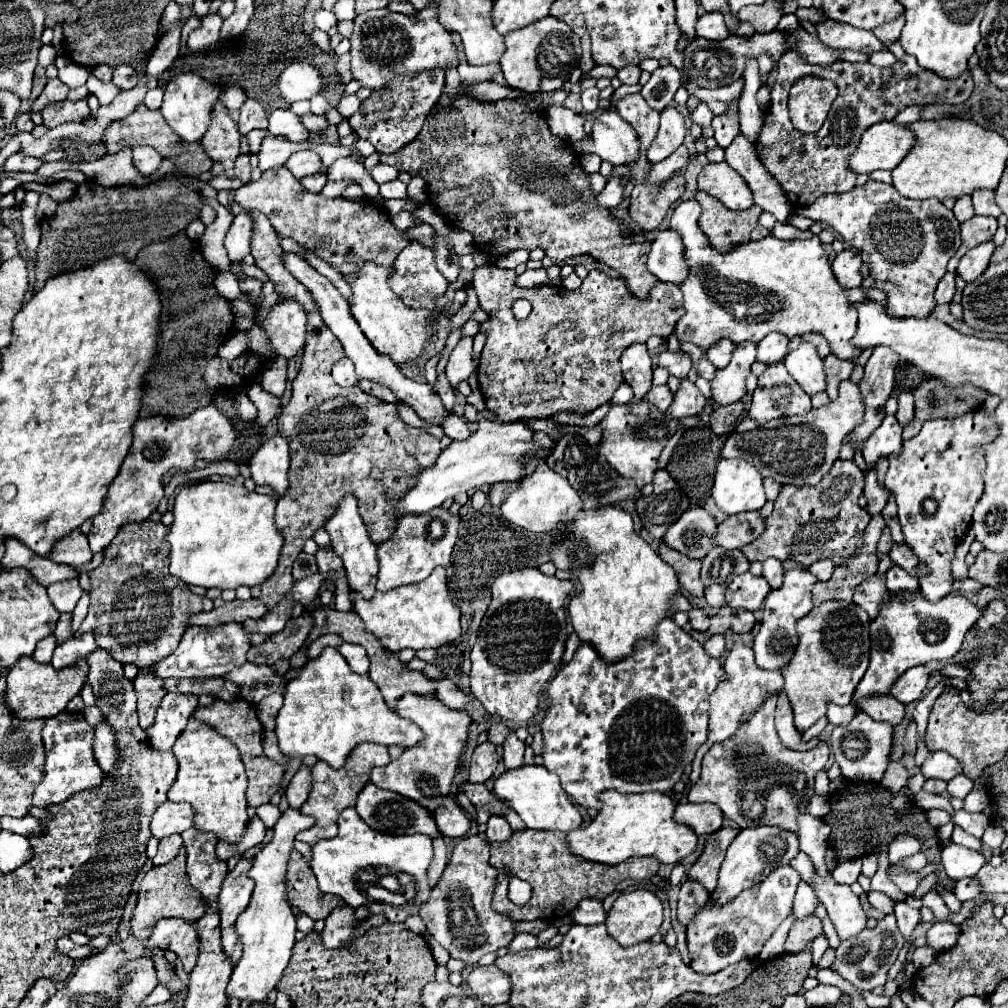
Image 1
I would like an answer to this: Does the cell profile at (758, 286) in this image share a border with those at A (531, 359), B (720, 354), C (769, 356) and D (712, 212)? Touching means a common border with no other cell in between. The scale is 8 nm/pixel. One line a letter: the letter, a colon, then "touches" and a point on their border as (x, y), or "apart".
A: touches (683, 307)
B: touches (719, 341)
C: touches (776, 331)
D: touches (707, 237)

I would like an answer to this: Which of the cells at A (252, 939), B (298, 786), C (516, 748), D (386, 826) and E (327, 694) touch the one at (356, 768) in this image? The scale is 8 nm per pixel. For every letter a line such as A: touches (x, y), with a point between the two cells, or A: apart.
A: touches (308, 815)
B: touches (311, 789)
C: apart
D: touches (359, 793)
E: touches (351, 753)

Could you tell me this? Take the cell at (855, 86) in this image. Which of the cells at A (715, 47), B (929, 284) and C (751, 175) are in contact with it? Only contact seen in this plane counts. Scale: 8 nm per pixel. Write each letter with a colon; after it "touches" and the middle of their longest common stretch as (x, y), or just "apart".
A: touches (784, 52)
B: touches (824, 194)
C: touches (773, 177)

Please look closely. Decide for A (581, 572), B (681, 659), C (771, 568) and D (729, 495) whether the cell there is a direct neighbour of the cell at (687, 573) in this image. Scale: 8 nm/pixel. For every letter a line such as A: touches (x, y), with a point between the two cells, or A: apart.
A: touches (673, 569)
B: apart
C: apart
D: apart

